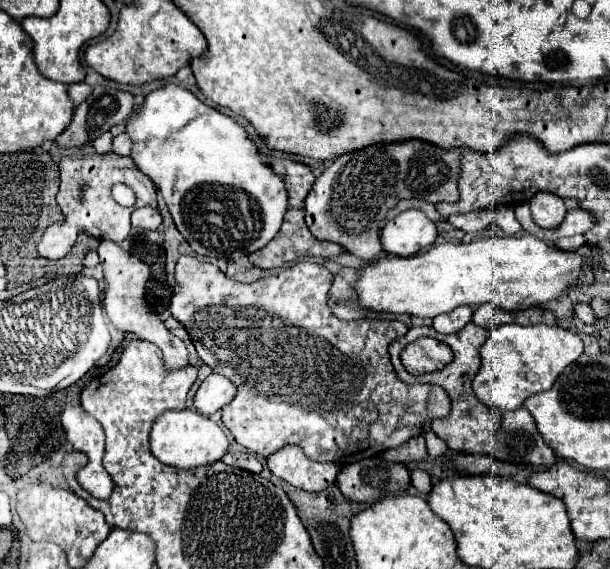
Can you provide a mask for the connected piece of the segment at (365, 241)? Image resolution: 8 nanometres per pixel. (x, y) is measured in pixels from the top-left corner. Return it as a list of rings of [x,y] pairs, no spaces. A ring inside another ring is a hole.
[[[403,141],[403,143],[391,143],[391,145],[373,145],[365,147],[353,153],[345,153],[337,159],[333,159],[331,165],[323,169],[323,173],[315,179],[313,189],[309,191],[305,199],[305,223],[313,237],[321,241],[333,241],[341,245],[347,253],[357,255],[365,263],[379,259],[383,255],[381,243],[379,243],[379,223],[385,219],[387,211],[393,209],[401,199],[425,199],[429,203],[441,203],[441,201],[459,201],[457,181],[459,181],[459,161],[461,161],[461,149],[443,151],[439,147],[433,147],[425,141]]]

